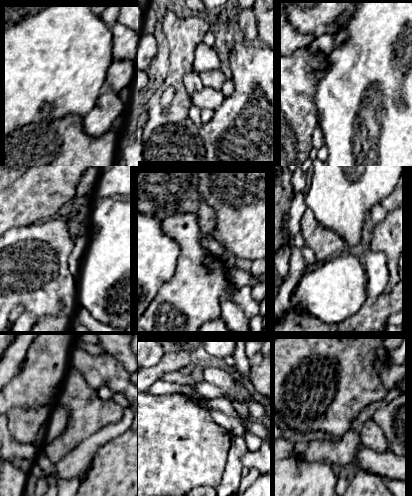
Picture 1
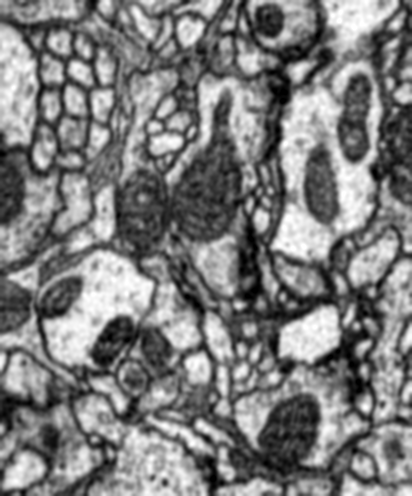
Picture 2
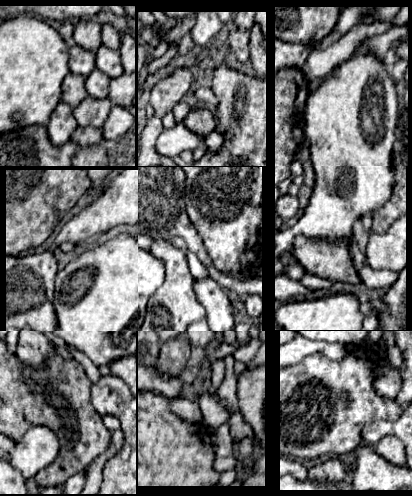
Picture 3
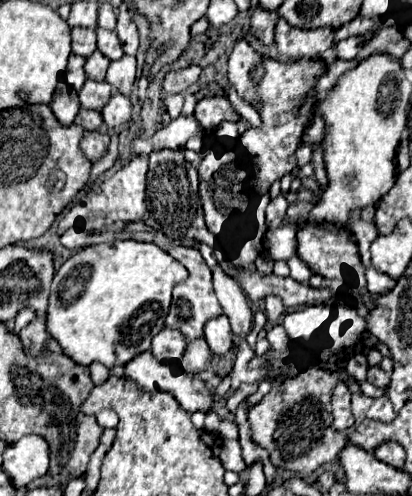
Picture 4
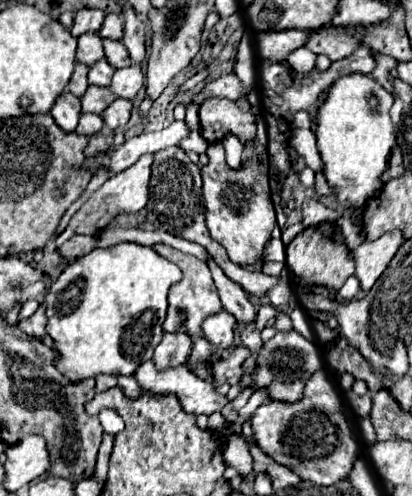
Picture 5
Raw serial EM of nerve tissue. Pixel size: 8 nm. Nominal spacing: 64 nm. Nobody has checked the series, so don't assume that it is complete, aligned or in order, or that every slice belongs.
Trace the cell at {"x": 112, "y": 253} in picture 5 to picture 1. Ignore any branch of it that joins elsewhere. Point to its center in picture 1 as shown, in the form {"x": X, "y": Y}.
{"x": 101, "y": 265}

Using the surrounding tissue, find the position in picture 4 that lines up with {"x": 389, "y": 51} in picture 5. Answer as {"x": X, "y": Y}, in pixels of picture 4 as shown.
{"x": 410, "y": 40}

